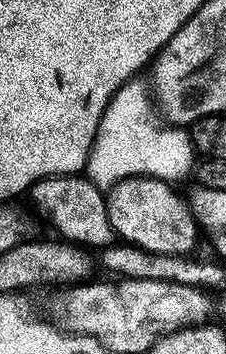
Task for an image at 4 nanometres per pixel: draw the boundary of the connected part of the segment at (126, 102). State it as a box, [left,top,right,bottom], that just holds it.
[85,81,197,184]

